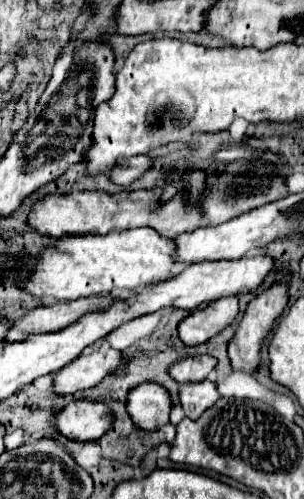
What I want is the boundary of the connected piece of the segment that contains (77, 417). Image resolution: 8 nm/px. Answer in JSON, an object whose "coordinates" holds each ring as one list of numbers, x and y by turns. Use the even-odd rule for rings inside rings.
{"coordinates":[[71,401,53,417,53,427,71,441,97,441,111,427,111,413,105,403]]}

